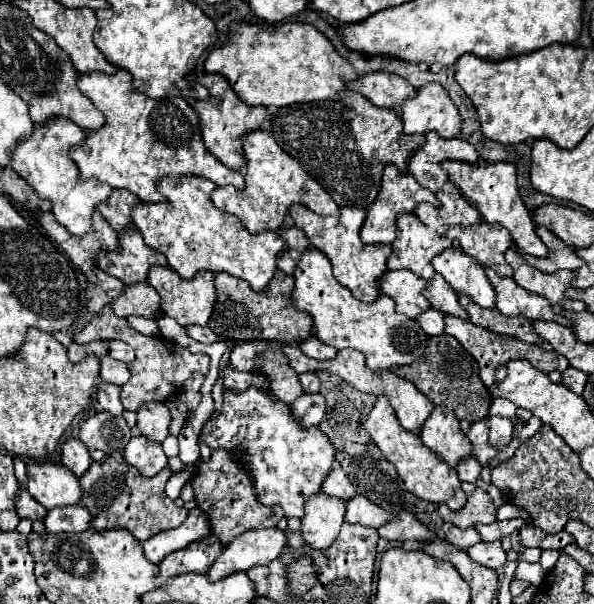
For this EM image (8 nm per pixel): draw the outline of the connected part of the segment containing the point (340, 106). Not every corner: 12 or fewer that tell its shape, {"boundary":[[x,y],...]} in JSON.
{"boundary":[[361,93],[275,111],[279,147],[367,209],[423,135]]}

